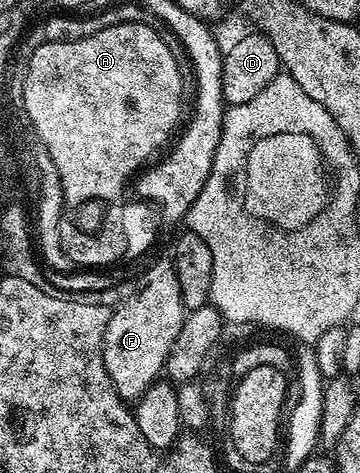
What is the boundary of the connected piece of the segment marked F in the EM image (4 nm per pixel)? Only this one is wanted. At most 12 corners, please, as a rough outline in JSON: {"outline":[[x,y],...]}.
{"outline":[[169,259],[111,311],[104,370],[127,402],[163,375],[187,311]]}

